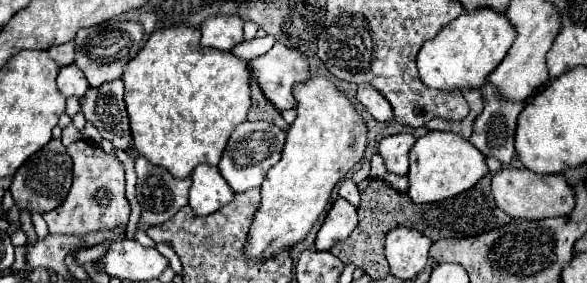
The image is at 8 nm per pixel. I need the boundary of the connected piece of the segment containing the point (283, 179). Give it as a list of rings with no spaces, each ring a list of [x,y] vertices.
[[[309,79],[297,85],[295,99],[297,99],[297,107],[295,107],[297,119],[293,121],[287,133],[281,161],[273,165],[273,169],[269,169],[265,175],[265,181],[261,185],[261,203],[251,223],[247,245],[245,245],[247,259],[255,263],[273,259],[281,251],[289,251],[297,243],[305,241],[315,221],[325,211],[333,187],[349,173],[349,169],[355,167],[355,163],[361,161],[365,145],[367,145],[367,127],[363,125],[363,119],[353,109],[351,101],[341,91],[337,91],[335,85],[329,85],[327,79]]]

